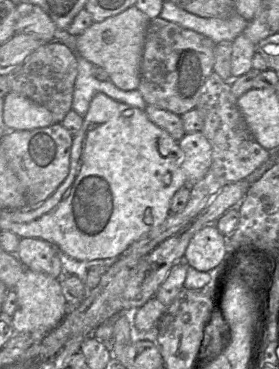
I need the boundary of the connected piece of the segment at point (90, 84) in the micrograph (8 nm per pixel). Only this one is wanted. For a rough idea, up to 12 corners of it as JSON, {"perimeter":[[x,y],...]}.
{"perimeter":[[78,56],[73,111],[85,117],[99,92],[145,110],[138,89],[123,91],[110,80],[99,81],[94,66]]}

